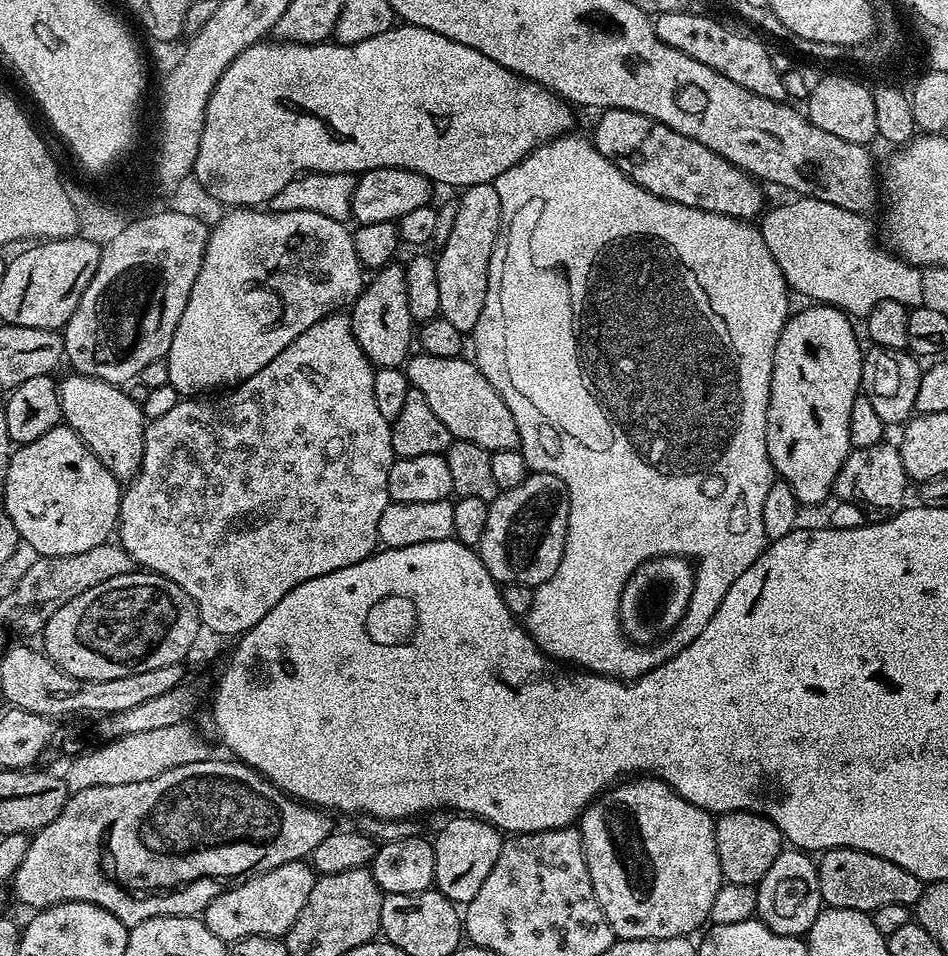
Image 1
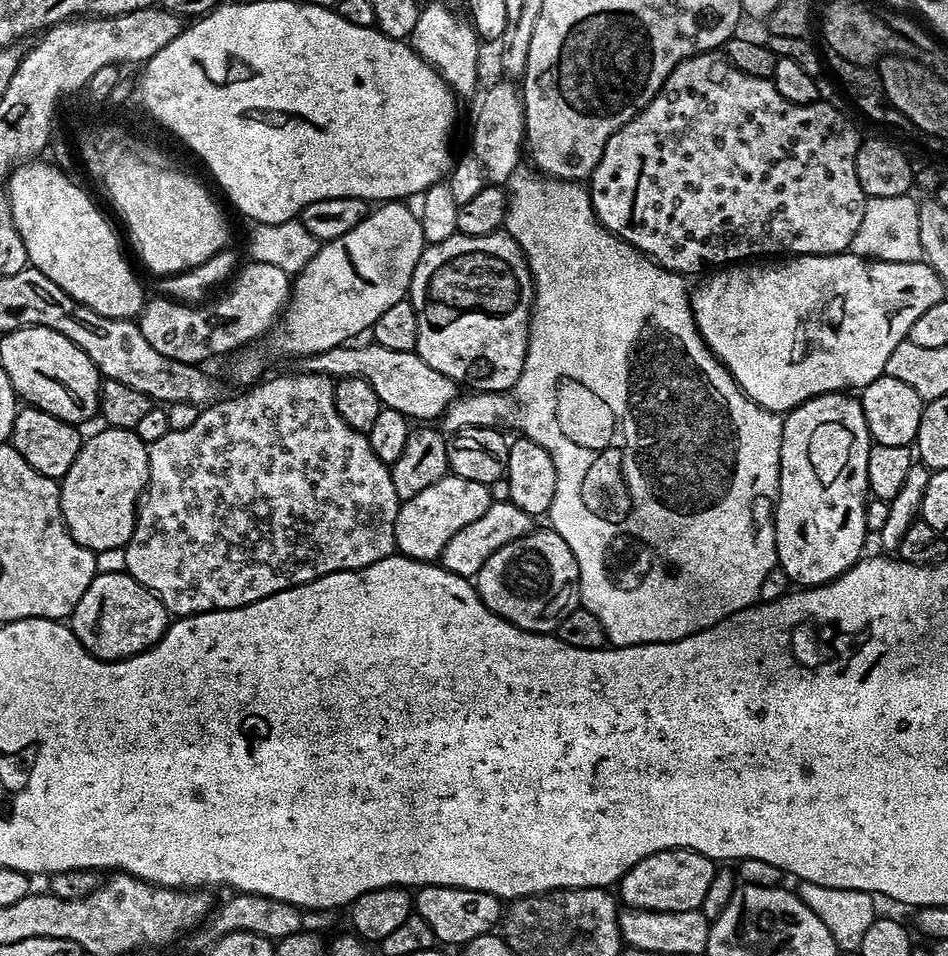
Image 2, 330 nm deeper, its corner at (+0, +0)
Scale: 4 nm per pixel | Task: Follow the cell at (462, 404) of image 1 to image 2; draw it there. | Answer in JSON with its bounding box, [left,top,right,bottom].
[298,343,457,422]

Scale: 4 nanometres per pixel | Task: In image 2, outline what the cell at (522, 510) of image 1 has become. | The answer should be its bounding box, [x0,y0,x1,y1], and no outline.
[474,527,580,634]

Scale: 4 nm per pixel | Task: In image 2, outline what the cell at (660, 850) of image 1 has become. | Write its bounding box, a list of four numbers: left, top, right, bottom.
[618,850,717,912]

